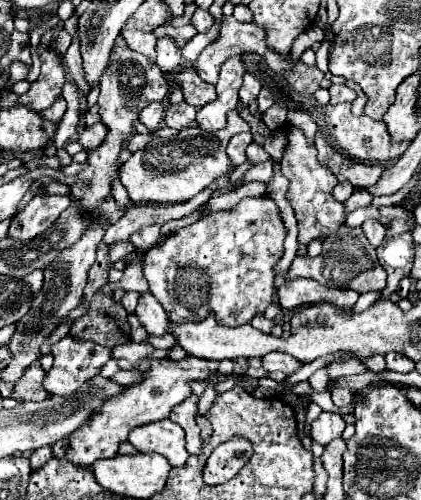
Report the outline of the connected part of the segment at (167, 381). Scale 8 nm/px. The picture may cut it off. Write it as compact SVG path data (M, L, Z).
M188 357L180 363L176 363L176 361L152 363L152 367L146 373L146 379L142 383L132 385L122 395L114 397L112 401L106 401L86 425L82 425L76 433L60 439L52 447L52 457L72 461L74 465L80 465L80 467L90 467L98 459L116 457L120 443L124 443L128 439L128 433L134 427L166 419L174 405L186 401L192 395L188 383L196 381L196 379L200 379L200 381L208 379L208 375L212 371L216 371L216 367L218 367L218 361L208 361L208 359L198 359L198 357Z

